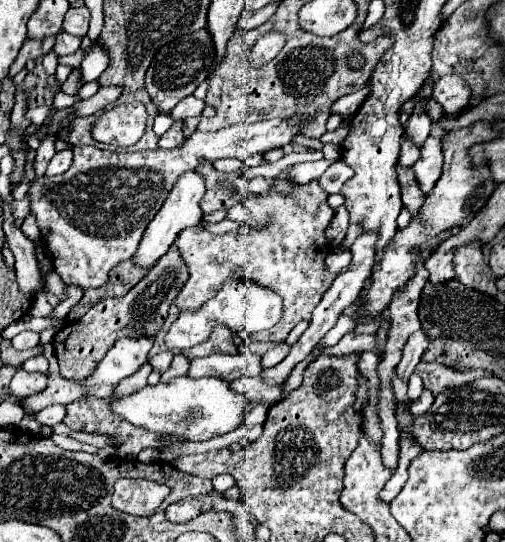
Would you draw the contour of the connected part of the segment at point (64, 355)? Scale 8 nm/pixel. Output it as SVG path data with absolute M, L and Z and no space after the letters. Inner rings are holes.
M176 246L164 254L154 268L122 298L108 298L94 304L86 316L74 324L60 328L54 336L54 354L60 364L60 374L66 380L86 380L104 354L112 348L118 336L156 336L164 318L168 316L170 304L176 300L180 288L188 280L188 266L184 264Z

